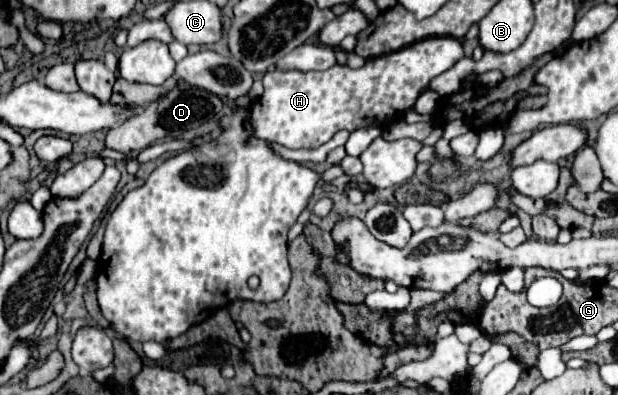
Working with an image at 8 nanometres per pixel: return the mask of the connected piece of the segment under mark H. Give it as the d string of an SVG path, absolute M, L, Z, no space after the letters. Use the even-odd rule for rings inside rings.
M441 36L425 38L399 52L371 58L359 70L335 64L325 72L267 72L263 76L265 92L249 108L253 134L257 138L277 138L277 144L285 148L319 148L341 128L385 126L395 120L395 114L415 104L431 78L447 72L461 58L461 42Z

